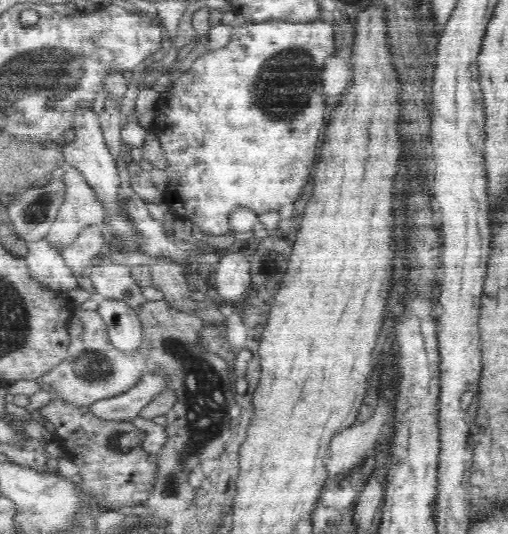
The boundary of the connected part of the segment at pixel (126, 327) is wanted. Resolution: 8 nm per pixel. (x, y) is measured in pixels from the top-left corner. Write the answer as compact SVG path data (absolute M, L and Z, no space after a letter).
M100 298L100 316L108 324L110 341L122 351L132 351L140 345L144 334L137 311L120 298Z

